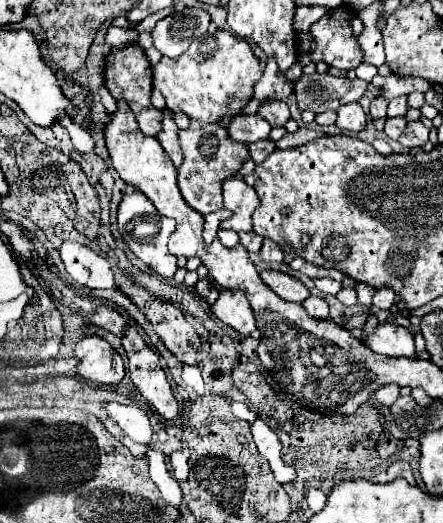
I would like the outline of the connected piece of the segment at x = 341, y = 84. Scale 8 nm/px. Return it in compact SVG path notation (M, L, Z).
M313 73L301 75L293 93L297 97L299 111L323 113L329 109L337 109L343 103L359 101L367 91L367 81L349 79L349 77L333 77L329 73Z

